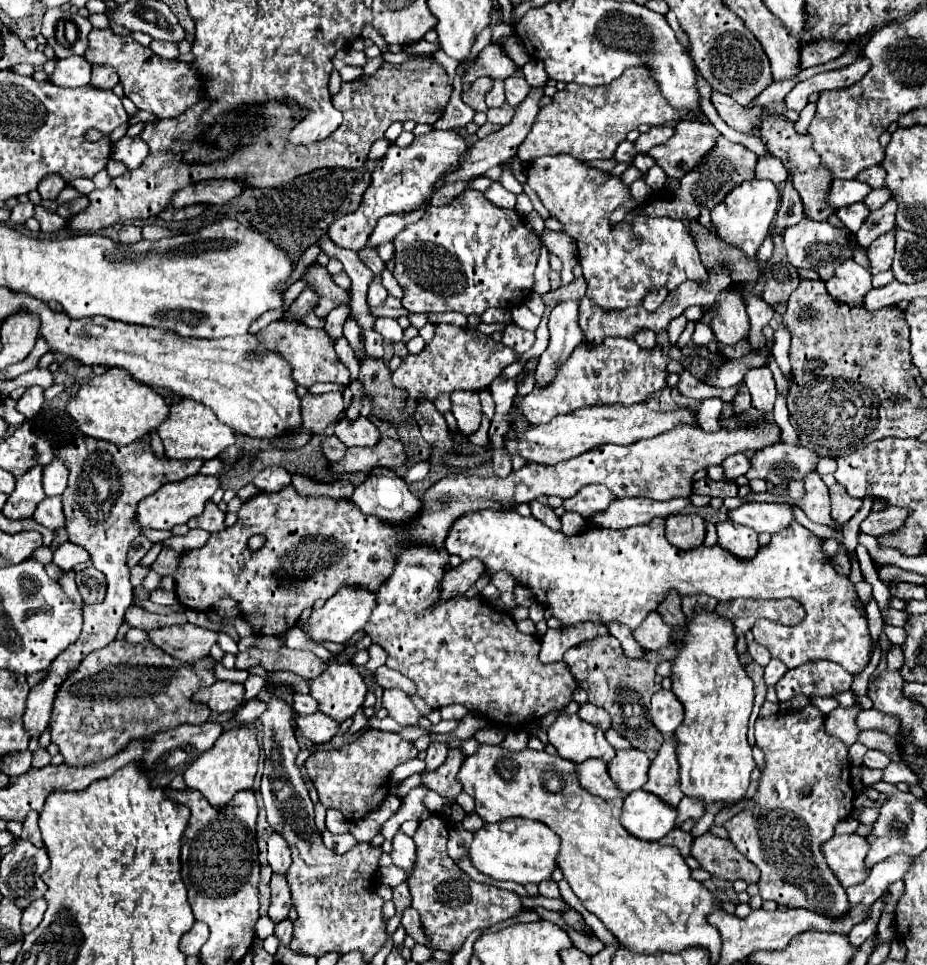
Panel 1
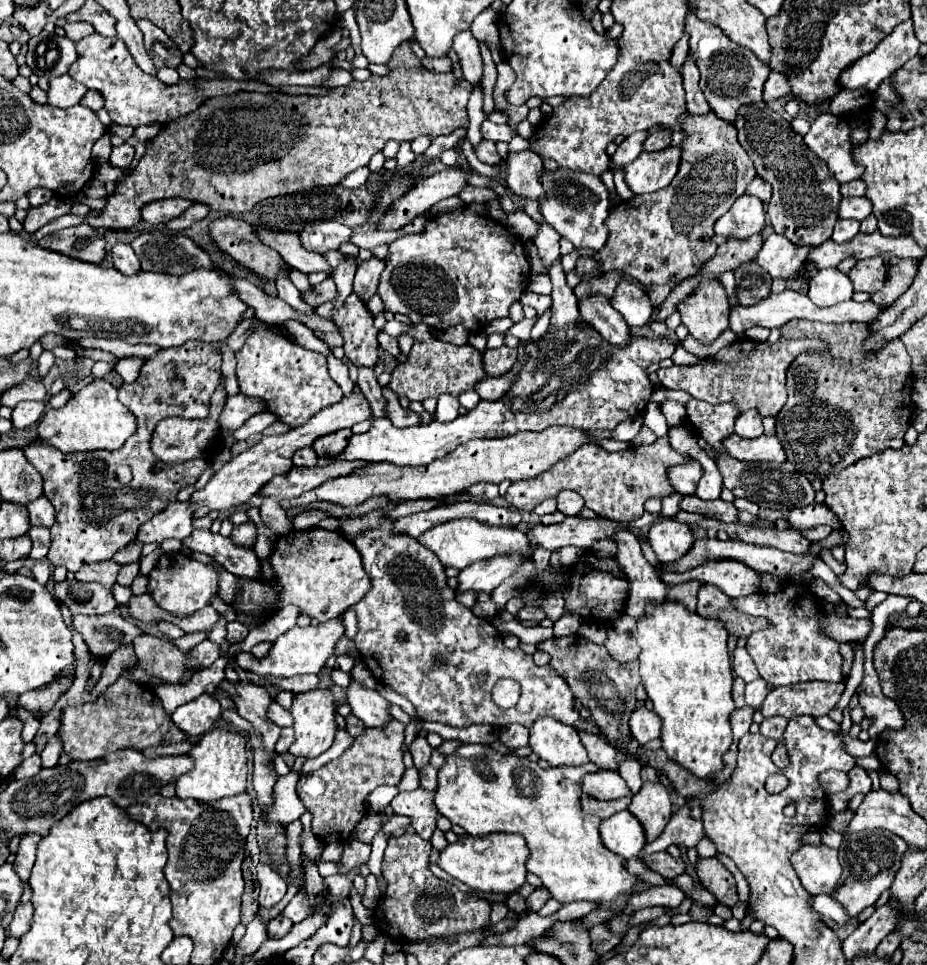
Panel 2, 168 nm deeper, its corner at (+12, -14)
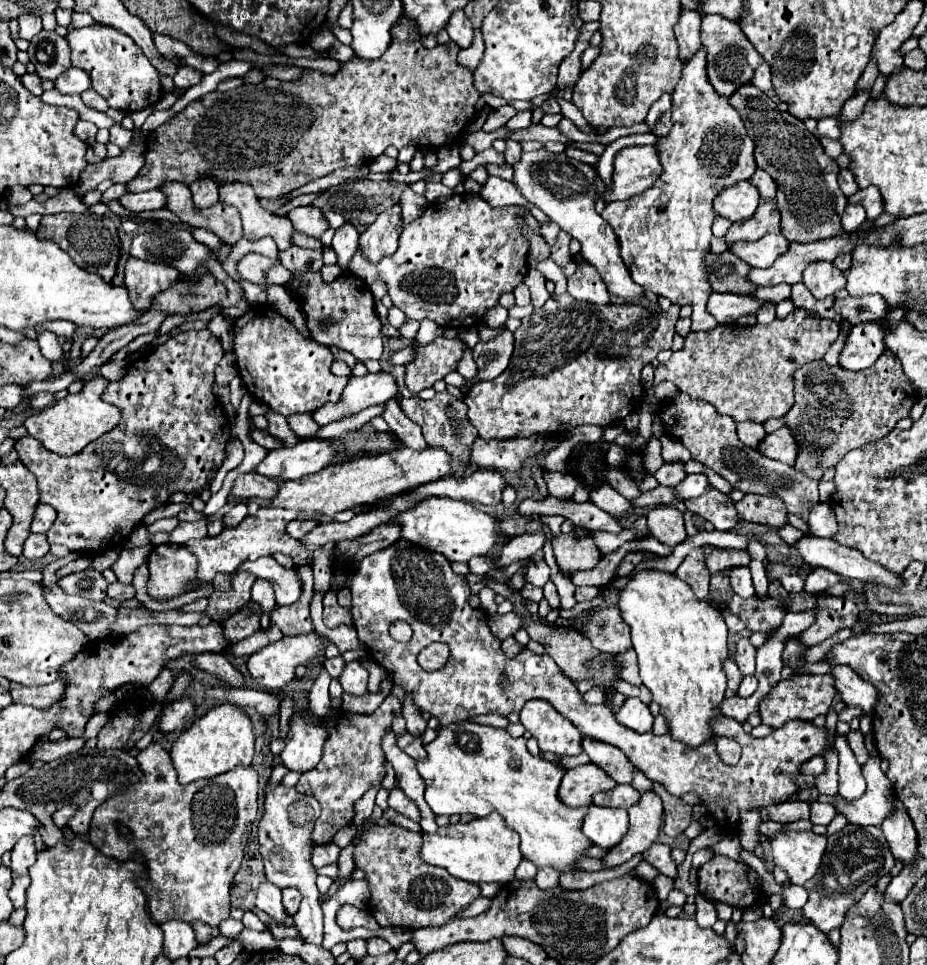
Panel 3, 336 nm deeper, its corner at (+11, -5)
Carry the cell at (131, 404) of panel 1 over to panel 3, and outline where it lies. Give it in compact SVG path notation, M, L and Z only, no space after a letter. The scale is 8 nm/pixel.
M94 375L90 381L84 383L82 391L76 395L66 395L64 399L56 401L52 407L30 415L24 421L24 427L32 437L44 443L46 449L58 455L72 455L82 451L88 443L96 441L110 429L114 429L122 421L122 411L102 399L102 391L108 387L108 381L100 375Z

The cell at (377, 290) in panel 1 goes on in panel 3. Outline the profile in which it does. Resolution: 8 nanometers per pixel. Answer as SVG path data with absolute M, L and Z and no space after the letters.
M394 205L378 215L378 219L360 235L360 251L370 263L378 263L382 257L392 255L398 247L402 231L400 207Z

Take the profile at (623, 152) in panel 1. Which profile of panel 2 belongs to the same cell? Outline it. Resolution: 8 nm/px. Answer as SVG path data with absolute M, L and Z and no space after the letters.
M633 132L633 134L629 134L629 136L617 146L617 150L615 150L615 154L613 154L613 162L615 162L619 168L623 168L623 166L629 164L631 160L635 160L635 158L643 152L643 142L645 142L647 136L649 136L649 132Z

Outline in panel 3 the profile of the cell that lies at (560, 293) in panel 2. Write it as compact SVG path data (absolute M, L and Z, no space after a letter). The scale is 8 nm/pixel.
M560 231L556 243L552 245L552 255L550 255L550 259L552 259L558 267L566 267L566 265L572 261L572 253L570 253L570 249L568 249L570 239L572 239L570 235L566 235L564 231Z

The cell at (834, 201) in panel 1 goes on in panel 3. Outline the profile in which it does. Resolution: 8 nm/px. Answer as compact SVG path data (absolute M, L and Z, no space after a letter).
M878 187L860 189L852 197L848 197L848 203L860 203L866 209L868 219L874 219L874 217L878 217L882 213L882 197L880 197Z

